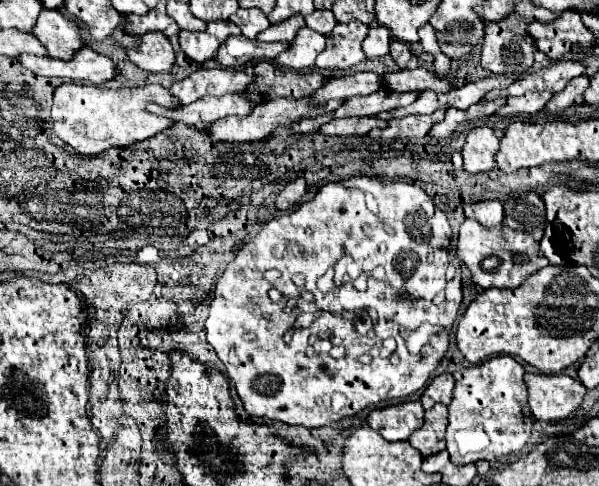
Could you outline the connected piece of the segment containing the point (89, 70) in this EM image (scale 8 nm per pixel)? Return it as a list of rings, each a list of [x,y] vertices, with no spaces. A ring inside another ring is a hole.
[[[82,48],[74,54],[74,60],[64,62],[56,58],[46,56],[20,56],[20,64],[28,70],[32,70],[38,76],[56,76],[56,78],[70,78],[70,80],[82,80],[90,84],[102,84],[112,78],[116,78],[118,68],[116,64],[104,56],[94,52],[92,48]]]

